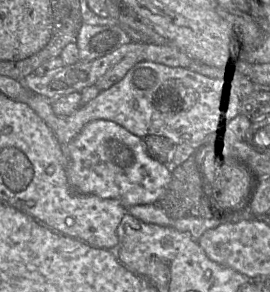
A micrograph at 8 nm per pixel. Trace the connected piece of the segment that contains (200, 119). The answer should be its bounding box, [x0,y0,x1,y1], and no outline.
[16,61,247,145]

